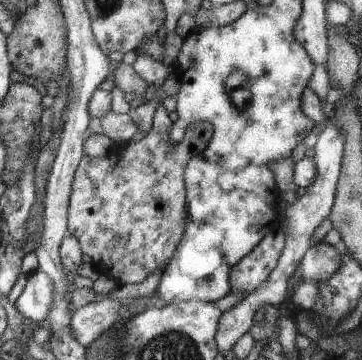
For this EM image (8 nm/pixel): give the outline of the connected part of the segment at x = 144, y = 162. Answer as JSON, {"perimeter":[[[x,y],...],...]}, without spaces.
{"perimeter":[[[161,103],[154,109],[152,129],[149,134],[133,143],[121,142],[110,148],[106,156],[83,155],[76,166],[69,204],[67,207],[67,234],[78,240],[82,255],[90,257],[90,264],[99,275],[115,281],[116,285],[137,284],[156,270],[165,269],[174,248],[184,232],[186,210],[184,210],[184,184],[182,172],[188,156],[176,158],[180,162],[168,160],[174,154],[166,134],[172,126],[168,112]]]}

